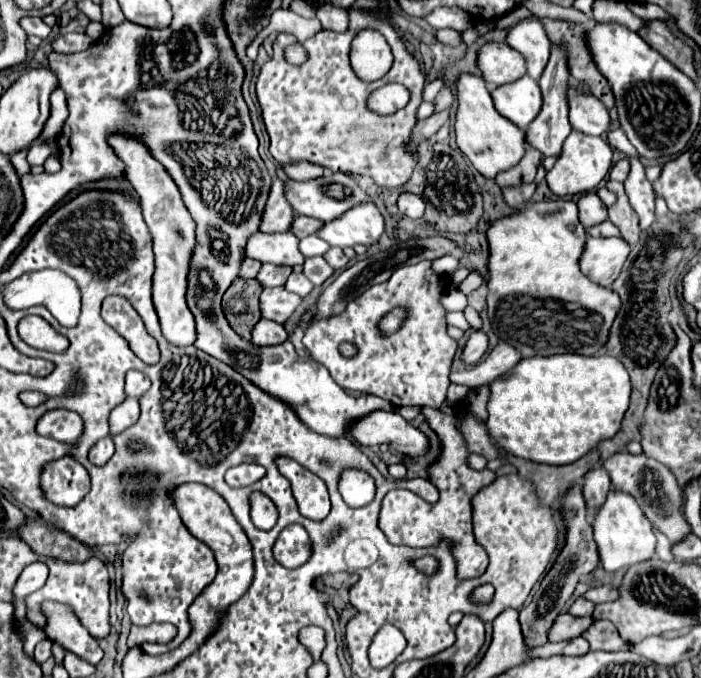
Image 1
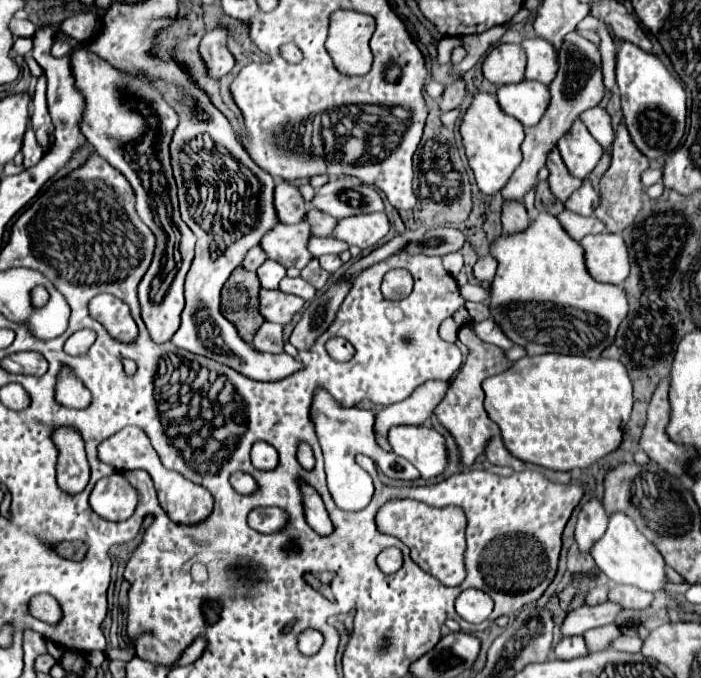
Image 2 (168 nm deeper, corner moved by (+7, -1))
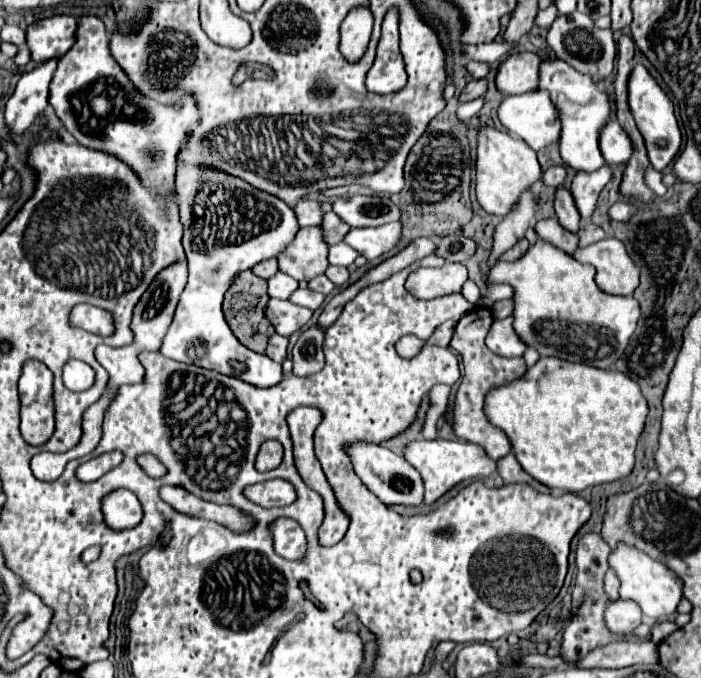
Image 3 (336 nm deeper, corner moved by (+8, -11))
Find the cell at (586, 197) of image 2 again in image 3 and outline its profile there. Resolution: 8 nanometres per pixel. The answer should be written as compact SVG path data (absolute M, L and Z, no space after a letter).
M607 165L593 173L577 173L575 175L575 179L571 183L571 193L573 193L575 205L577 205L583 221L591 219L595 205L597 205L597 197L609 179L611 179L611 169Z

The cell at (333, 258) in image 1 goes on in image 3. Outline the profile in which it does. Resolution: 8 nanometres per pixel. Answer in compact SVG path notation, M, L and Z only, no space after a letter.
M329 265L325 275L335 283L335 285L343 285L347 279L349 279L349 271L347 267L335 267L335 265Z

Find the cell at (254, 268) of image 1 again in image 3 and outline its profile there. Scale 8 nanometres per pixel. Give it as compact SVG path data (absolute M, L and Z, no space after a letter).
M275 257L265 259L265 261L257 263L251 271L253 271L257 277L261 277L261 279L269 279L271 275L275 275L275 273L277 273L277 259L275 259Z

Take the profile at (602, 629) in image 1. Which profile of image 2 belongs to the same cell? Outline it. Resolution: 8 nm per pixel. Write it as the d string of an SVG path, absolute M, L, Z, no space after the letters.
M612 623L606 627L590 629L588 633L584 633L584 639L586 639L590 651L600 651L600 649L606 649L610 645L610 641L616 639L616 635L620 635L620 627Z

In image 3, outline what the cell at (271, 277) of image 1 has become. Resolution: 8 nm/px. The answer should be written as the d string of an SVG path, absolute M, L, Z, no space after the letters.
M277 271L269 281L269 297L277 297L277 299L289 299L289 295L297 289L297 281L281 271Z

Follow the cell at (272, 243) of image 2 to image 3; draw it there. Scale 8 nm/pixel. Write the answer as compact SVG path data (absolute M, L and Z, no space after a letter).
M321 227L299 229L295 239L277 255L277 259L279 271L291 275L297 281L311 281L313 277L325 273L329 261Z

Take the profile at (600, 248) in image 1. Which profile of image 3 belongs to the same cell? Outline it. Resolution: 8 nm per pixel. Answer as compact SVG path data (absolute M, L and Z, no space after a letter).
M603 239L573 253L577 261L597 269L595 283L611 295L631 295L639 285L639 269L619 239Z

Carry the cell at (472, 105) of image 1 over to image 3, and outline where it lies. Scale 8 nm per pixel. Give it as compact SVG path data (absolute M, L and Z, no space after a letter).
M487 125L479 127L479 133L477 133L475 169L477 169L477 183L475 183L477 201L487 213L499 215L499 217L507 215L507 211L519 199L521 191L525 191L527 187L535 185L541 179L541 167L537 163L535 151L527 147L523 139L511 137L509 133Z

